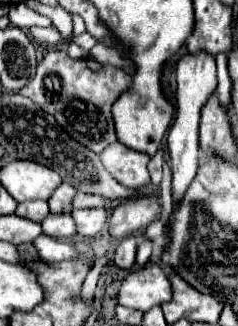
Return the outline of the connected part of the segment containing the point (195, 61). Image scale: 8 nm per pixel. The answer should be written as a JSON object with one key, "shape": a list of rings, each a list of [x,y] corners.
{"shape":[[[187,54],[185,58],[179,60],[177,64],[177,114],[175,122],[169,128],[167,134],[167,152],[171,160],[171,170],[173,170],[173,200],[179,202],[179,198],[185,194],[189,188],[191,180],[195,178],[197,172],[197,156],[199,156],[199,114],[201,108],[205,106],[207,98],[215,92],[217,88],[217,76],[215,76],[215,58],[203,54],[191,56]]]}

